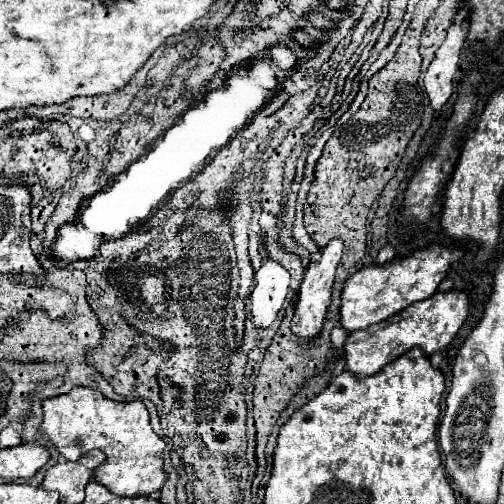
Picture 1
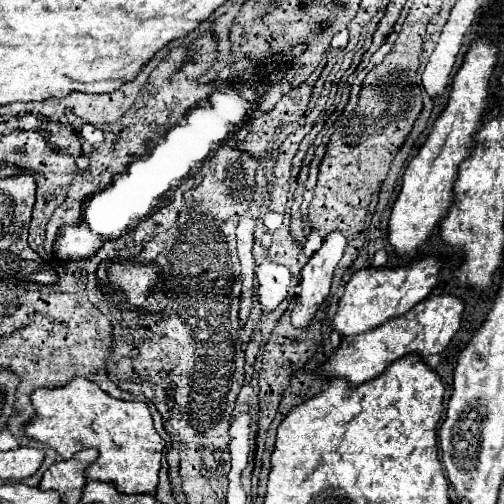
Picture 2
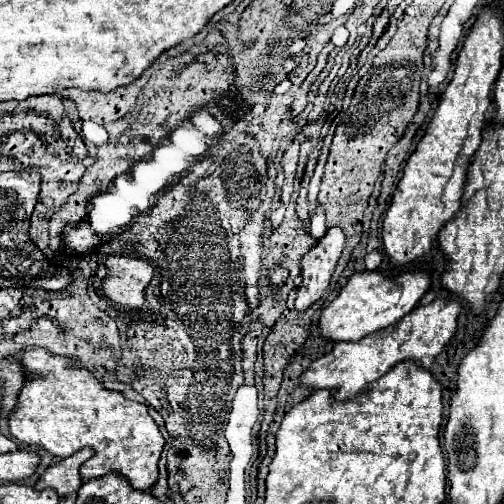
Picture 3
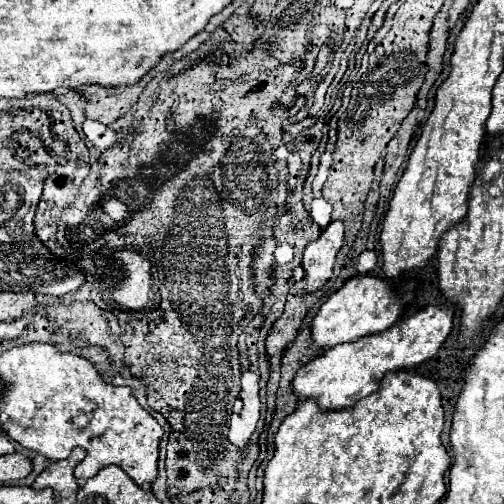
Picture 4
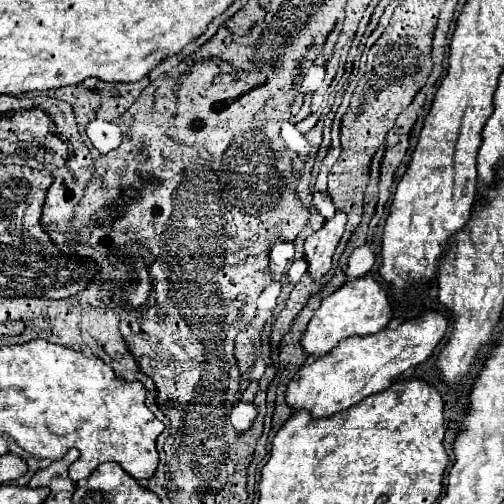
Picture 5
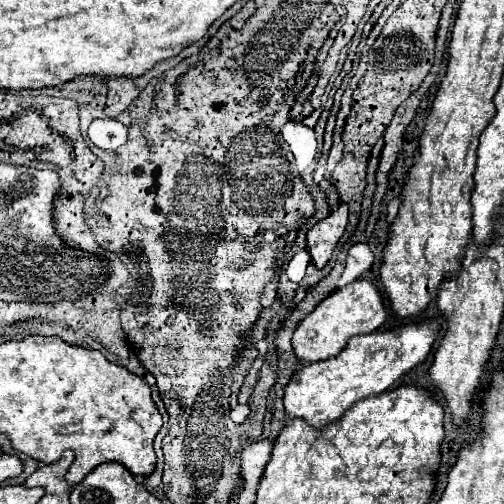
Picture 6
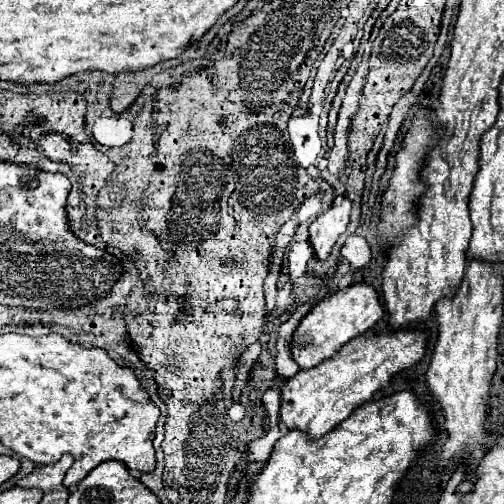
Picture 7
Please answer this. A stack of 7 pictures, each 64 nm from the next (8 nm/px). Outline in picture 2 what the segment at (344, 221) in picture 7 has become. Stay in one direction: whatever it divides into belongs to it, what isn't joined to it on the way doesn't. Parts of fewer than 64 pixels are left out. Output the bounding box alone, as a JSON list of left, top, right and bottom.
[292,232,346,330]

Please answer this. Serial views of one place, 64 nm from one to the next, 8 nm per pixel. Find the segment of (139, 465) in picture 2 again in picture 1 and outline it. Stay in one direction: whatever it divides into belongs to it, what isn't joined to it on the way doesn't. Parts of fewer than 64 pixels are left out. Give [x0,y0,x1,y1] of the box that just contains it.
[40,388,166,496]

